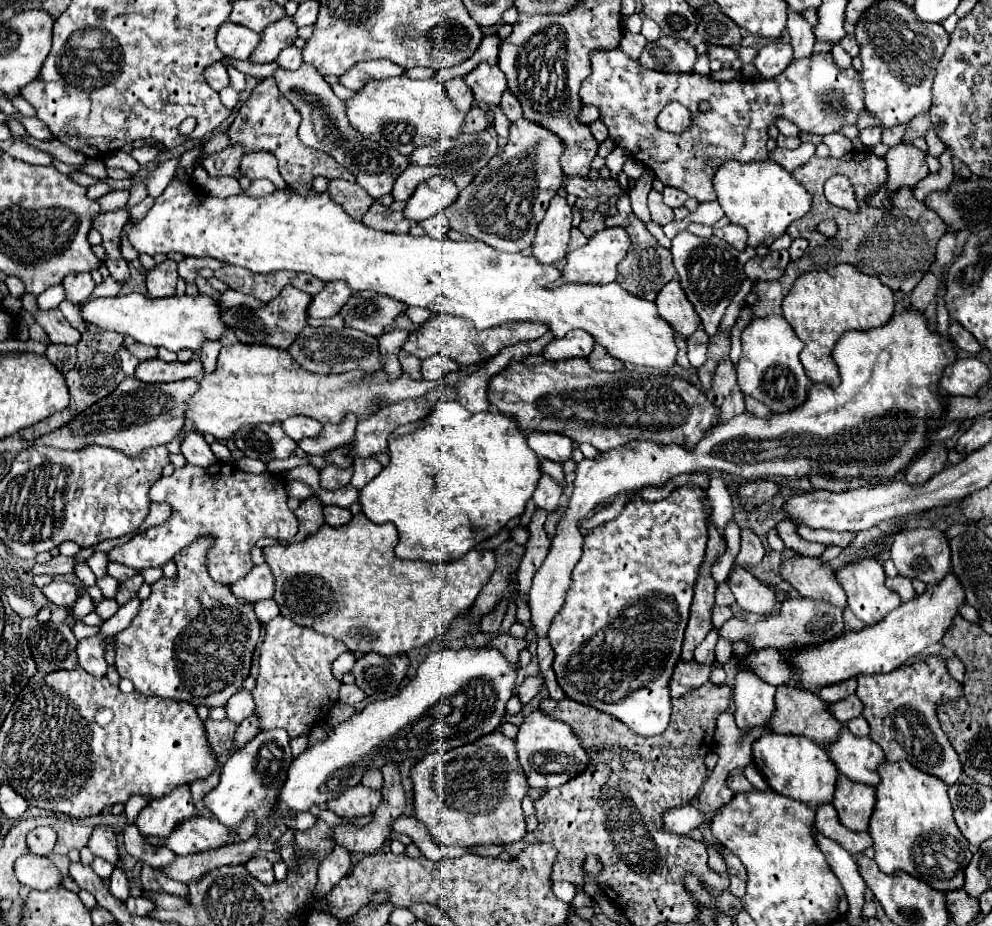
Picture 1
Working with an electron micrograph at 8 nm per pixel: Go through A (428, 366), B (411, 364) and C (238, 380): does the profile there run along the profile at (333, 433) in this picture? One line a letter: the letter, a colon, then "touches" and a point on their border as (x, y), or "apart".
A: apart
B: apart
C: touches (343, 419)

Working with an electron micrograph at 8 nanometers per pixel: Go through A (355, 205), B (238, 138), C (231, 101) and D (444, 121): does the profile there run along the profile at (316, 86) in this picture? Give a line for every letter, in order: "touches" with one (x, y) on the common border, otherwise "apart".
A: touches (364, 190)
B: touches (299, 137)
C: apart
D: touches (370, 138)

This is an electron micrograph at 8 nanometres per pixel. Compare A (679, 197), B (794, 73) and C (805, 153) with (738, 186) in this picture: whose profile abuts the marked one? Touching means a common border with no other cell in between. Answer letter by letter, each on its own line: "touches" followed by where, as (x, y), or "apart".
A: apart
B: touches (728, 160)
C: touches (780, 164)

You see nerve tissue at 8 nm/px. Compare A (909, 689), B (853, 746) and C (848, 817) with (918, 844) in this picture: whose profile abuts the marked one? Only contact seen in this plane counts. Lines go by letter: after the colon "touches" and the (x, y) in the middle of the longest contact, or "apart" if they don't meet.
A: touches (919, 770)
B: touches (879, 773)
C: touches (873, 809)

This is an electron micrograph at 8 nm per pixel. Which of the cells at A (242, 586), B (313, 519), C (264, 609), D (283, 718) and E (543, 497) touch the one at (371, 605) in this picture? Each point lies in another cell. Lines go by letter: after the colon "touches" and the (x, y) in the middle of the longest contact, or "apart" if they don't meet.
A: touches (274, 578)
B: touches (312, 534)
C: touches (277, 604)
D: touches (316, 630)
E: apart

